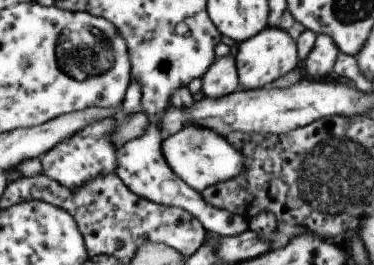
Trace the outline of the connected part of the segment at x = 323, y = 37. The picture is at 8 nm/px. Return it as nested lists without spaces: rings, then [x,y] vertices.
[[[318,34],[314,48],[306,58],[306,66],[303,67],[303,71],[309,78],[314,76],[324,78],[331,74],[338,58],[338,52],[336,44],[326,34]]]

